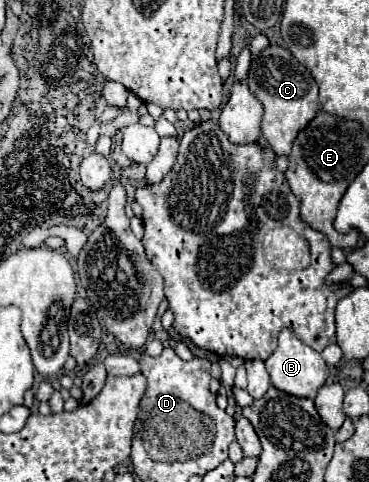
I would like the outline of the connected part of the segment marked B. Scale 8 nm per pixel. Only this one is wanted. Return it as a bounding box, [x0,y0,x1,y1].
[265,329,327,399]

